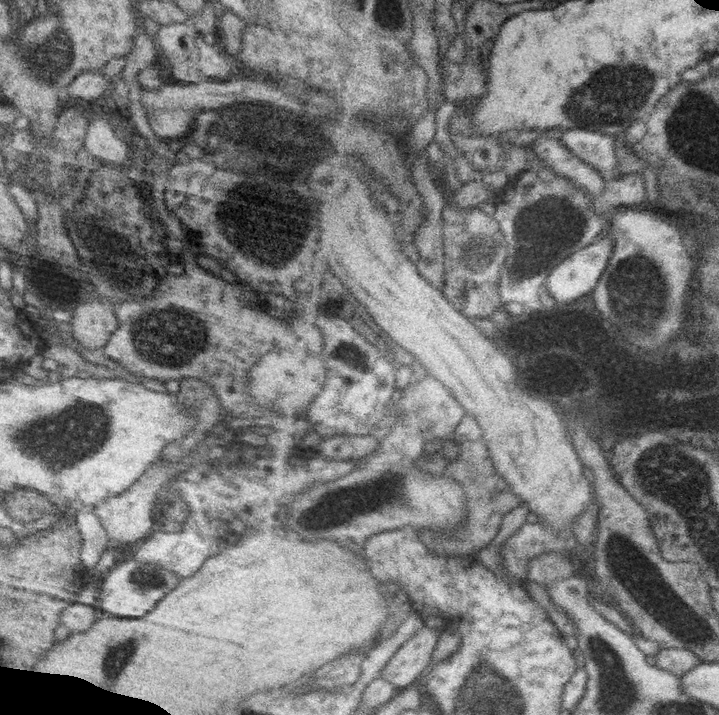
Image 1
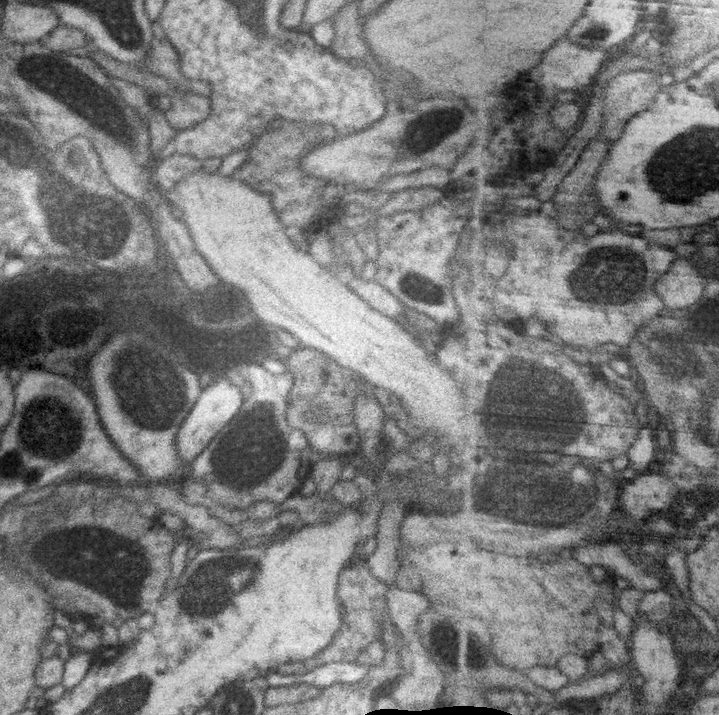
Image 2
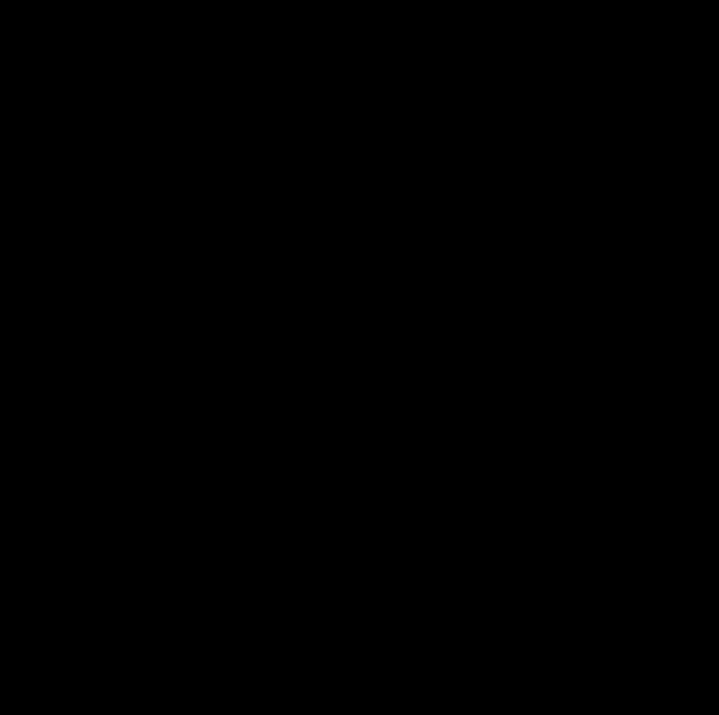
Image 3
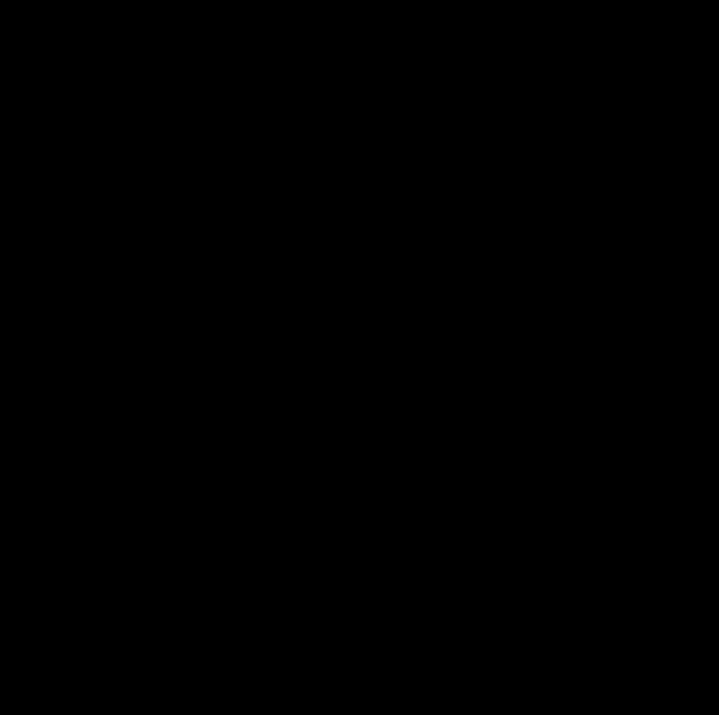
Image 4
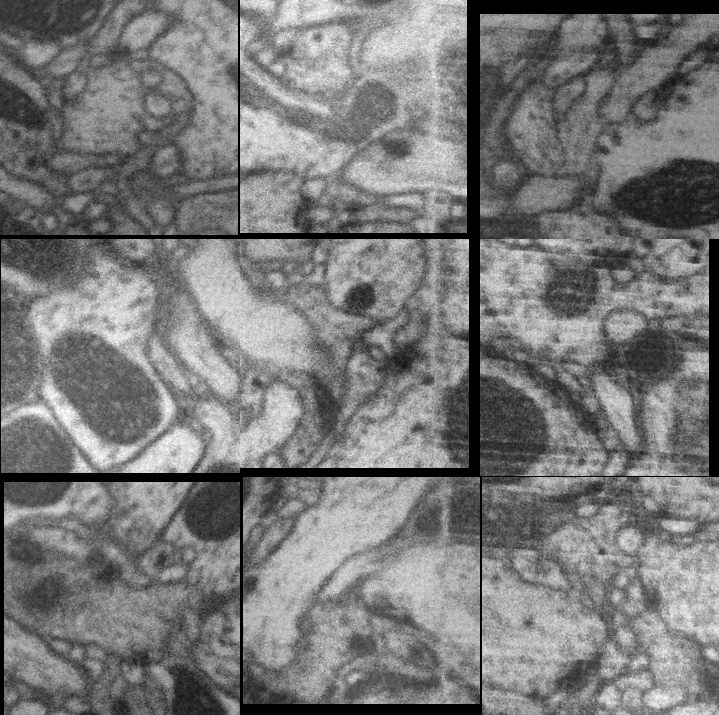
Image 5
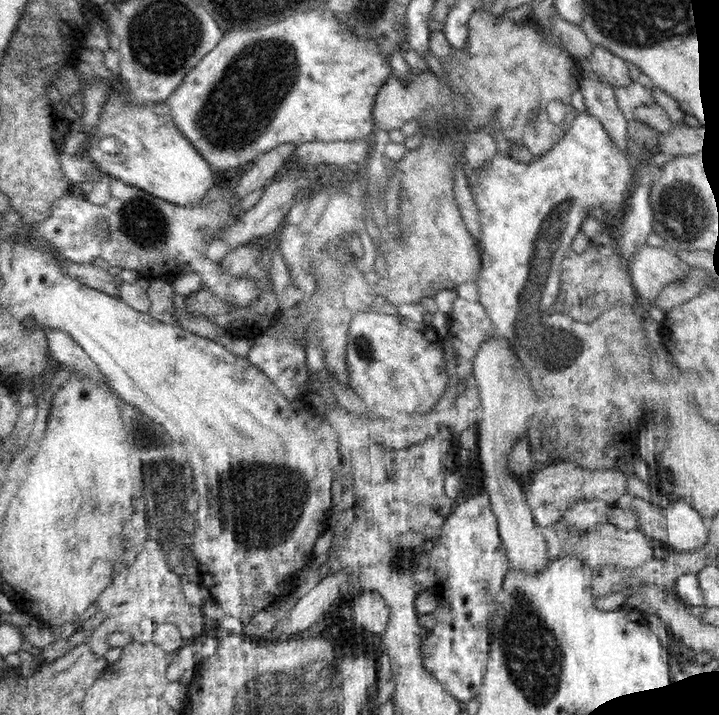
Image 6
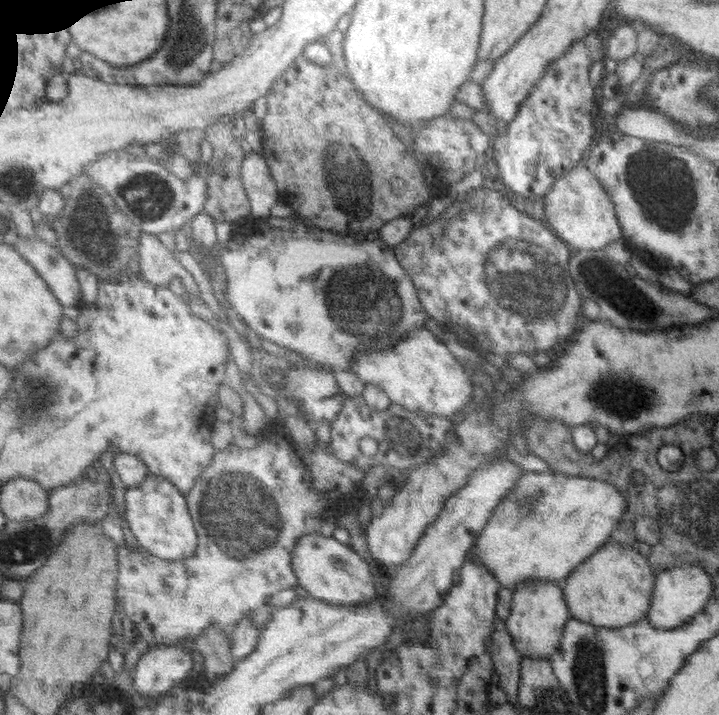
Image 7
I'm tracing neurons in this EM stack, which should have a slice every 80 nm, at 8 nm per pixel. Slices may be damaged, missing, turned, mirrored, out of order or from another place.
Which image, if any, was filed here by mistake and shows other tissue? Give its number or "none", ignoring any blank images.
7

